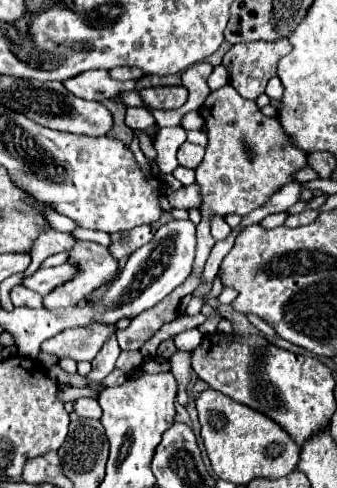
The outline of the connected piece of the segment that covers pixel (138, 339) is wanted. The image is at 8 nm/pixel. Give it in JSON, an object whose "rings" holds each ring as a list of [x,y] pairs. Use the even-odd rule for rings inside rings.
{"rings":[[[225,85],[205,99],[199,109],[199,115],[205,119],[207,129],[207,153],[201,165],[197,167],[197,185],[201,187],[201,223],[197,225],[197,261],[189,281],[179,285],[161,305],[139,313],[137,319],[131,319],[127,329],[117,331],[117,341],[123,351],[141,349],[141,345],[155,335],[155,331],[177,317],[179,299],[193,293],[199,287],[199,277],[203,265],[215,245],[211,235],[211,219],[227,215],[247,215],[263,207],[273,193],[281,187],[295,181],[295,175],[307,167],[307,153],[293,143],[293,139],[281,129],[281,123],[273,117],[265,117],[255,101],[249,101],[237,93],[231,85]]]}

